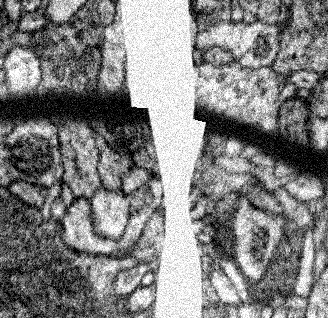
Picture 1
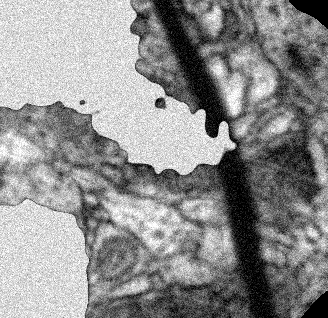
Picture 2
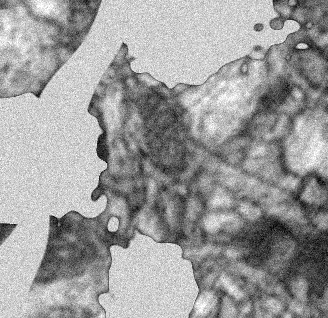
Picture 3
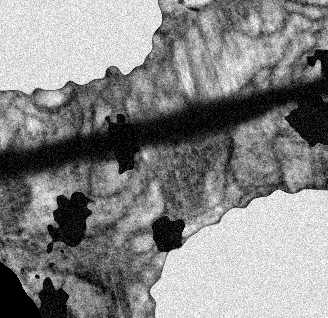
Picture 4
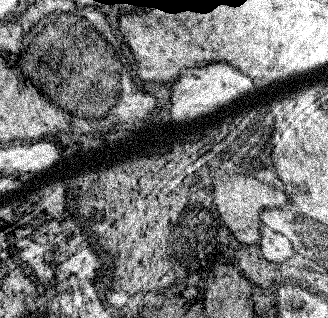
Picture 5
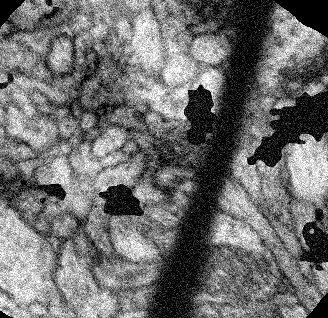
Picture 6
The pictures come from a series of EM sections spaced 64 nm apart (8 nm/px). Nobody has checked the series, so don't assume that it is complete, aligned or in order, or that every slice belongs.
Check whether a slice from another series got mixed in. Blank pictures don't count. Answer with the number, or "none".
5

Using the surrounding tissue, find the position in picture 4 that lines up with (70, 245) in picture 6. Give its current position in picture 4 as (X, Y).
(167, 56)

